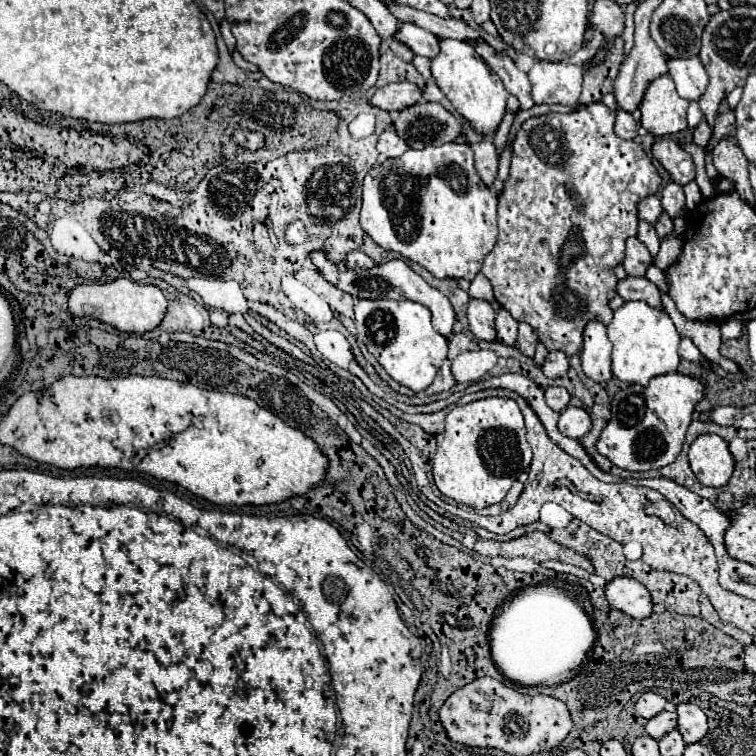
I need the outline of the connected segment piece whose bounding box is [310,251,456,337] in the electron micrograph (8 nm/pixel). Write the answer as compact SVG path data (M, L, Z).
M322 251L310 253L310 261L320 269L320 273L330 283L334 283L342 291L346 291L346 293L350 293L354 297L360 297L360 299L374 299L374 301L378 301L378 299L394 299L394 301L400 301L400 291L402 291L406 299L416 301L416 303L420 303L420 305L424 305L424 307L430 309L430 313L432 313L432 325L434 325L434 329L440 335L448 337L452 333L452 325L456 321L452 303L448 301L446 295L442 295L438 289L430 287L418 273L414 273L404 261L388 261L384 265L376 265L372 269L344 269L344 271L340 271L334 263L330 263Z

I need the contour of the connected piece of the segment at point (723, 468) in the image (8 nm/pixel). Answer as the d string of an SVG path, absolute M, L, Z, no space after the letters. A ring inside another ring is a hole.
M718 435L698 437L688 451L690 467L696 479L708 487L724 487L734 471L734 457L728 451L728 443Z

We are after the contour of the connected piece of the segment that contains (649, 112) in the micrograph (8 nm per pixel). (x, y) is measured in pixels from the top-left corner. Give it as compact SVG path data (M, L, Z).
M670 75L654 79L640 105L642 109L642 127L654 137L668 137L684 131L688 101L676 93L674 81Z

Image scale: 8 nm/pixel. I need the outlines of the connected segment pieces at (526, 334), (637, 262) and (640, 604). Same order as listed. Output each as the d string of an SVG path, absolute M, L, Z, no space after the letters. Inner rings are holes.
M520 323L518 325L518 341L516 347L526 355L526 357L534 357L534 347L538 343L538 337L534 333L534 329L528 323Z
M630 237L626 241L626 259L624 259L624 269L630 277L644 277L648 267L654 263L654 257L646 249L644 243L640 243L636 237Z
M618 577L608 583L606 599L614 609L634 617L646 619L652 615L652 597L648 589L630 577Z

